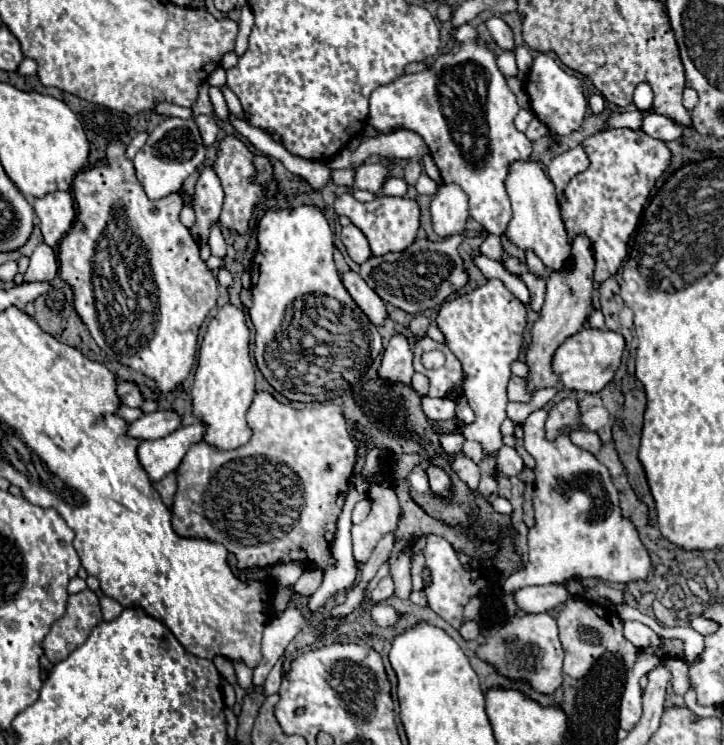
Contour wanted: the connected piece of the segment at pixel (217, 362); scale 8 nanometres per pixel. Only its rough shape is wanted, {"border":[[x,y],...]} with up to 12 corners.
{"border":[[227,302],[207,326],[193,382],[203,440],[243,446],[256,394],[249,328]]}

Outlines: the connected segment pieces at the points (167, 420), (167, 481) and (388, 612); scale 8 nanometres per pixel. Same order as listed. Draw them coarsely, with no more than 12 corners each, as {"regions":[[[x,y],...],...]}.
{"regions":[[[173,410],[143,414],[129,424],[129,436],[155,440],[181,426]],[[169,472],[155,482],[161,500],[171,508],[177,492],[177,474]],[[375,606],[371,616],[379,626],[393,626],[397,612],[391,606]]]}

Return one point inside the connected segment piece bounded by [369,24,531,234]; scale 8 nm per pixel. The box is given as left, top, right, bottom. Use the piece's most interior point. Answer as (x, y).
(461, 106)

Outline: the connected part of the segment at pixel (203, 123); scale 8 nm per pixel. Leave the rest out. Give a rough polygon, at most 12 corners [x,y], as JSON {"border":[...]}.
{"border":[[197,116],[203,144],[211,146],[217,140],[213,116]]}

